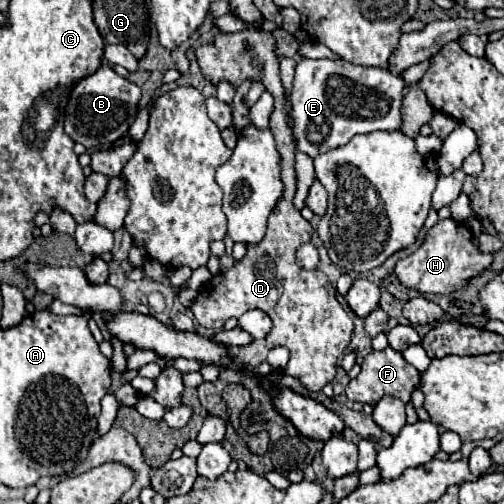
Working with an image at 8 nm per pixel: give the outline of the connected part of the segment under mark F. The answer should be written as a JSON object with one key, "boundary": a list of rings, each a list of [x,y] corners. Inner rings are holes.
{"boundary":[[[386,347],[382,351],[372,351],[366,355],[364,363],[362,363],[362,371],[356,379],[352,379],[346,385],[346,397],[350,401],[360,401],[360,403],[368,403],[368,405],[376,405],[384,395],[392,395],[398,397],[400,401],[408,403],[412,391],[416,389],[416,385],[420,383],[420,375],[418,369],[412,367],[400,351]]]}

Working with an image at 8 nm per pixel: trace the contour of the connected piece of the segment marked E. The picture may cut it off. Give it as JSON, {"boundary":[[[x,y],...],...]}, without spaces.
{"boundary":[[[302,59],[292,83],[292,133],[296,149],[316,157],[346,145],[358,133],[400,129],[404,83],[388,69],[362,67],[342,59]]]}

